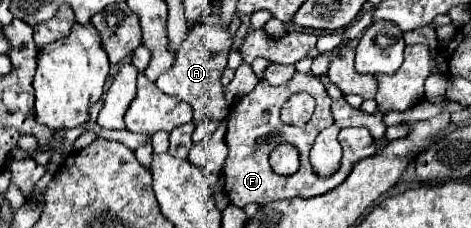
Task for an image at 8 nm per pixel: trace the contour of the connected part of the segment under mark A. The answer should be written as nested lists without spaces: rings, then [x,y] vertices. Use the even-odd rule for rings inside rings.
[[[209,20],[189,26],[189,36],[177,50],[177,62],[155,82],[163,94],[185,100],[193,108],[195,124],[199,124],[203,118],[223,120],[227,116],[225,112],[229,112],[229,104],[221,90],[221,76],[229,58],[229,50],[233,50],[233,38],[235,34],[229,34],[227,27]]]

